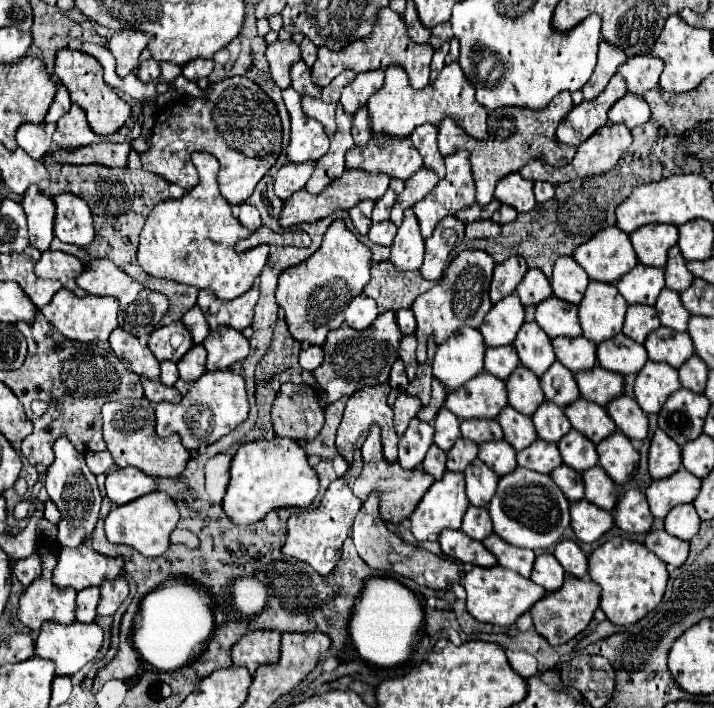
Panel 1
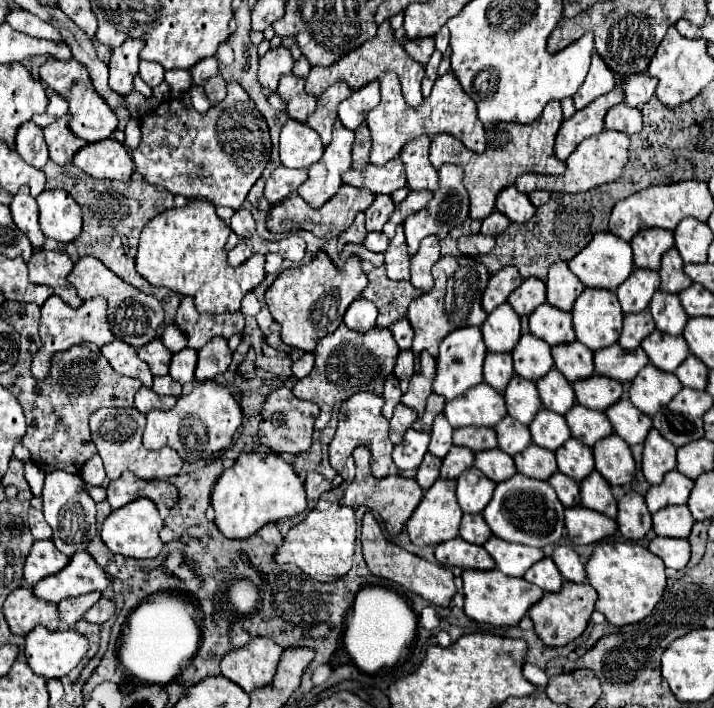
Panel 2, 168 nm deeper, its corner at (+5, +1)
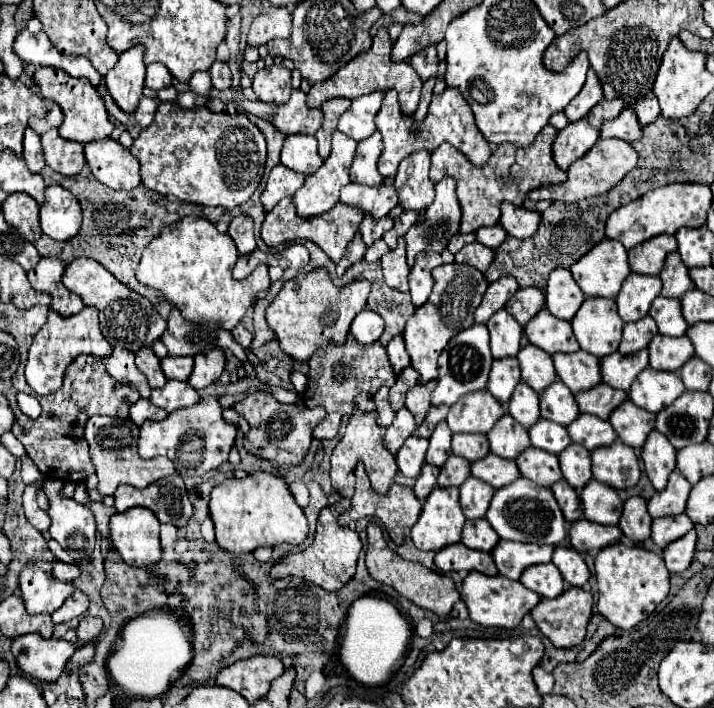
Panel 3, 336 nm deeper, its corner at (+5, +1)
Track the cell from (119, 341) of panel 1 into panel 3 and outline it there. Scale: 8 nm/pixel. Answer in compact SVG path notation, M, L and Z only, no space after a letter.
M113 348L111 356L109 358L103 358L103 364L105 364L107 372L115 380L119 380L121 384L127 384L127 386L137 388L137 392L141 394L141 398L149 398L151 388L145 382L145 376L137 370L133 358L135 358L133 352L123 350L123 348Z

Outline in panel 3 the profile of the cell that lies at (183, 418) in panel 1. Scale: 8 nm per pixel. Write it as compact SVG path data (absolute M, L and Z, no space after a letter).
M205 396L201 402L173 410L165 420L149 420L141 426L139 434L139 456L155 458L167 456L175 462L177 472L185 476L203 476L205 472L221 466L229 458L229 450L235 442L237 426L223 418L223 406L219 398Z

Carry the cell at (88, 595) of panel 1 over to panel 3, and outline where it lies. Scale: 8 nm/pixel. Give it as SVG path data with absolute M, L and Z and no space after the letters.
M75 590L75 594L71 594L71 596L65 600L65 604L63 604L59 610L55 610L51 616L53 616L53 622L55 622L55 624L71 622L71 620L75 620L75 618L81 618L81 616L87 612L87 608L89 608L89 598L87 598L87 594L81 592L81 590Z

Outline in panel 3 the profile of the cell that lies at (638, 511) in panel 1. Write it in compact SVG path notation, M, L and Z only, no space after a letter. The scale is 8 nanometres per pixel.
M631 496L625 506L619 520L621 532L635 544L641 544L651 534L651 516L647 512L647 502L641 496Z

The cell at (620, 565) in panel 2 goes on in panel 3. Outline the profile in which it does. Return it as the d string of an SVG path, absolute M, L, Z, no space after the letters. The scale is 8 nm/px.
M613 544L603 548L595 558L595 576L599 586L597 610L613 626L623 630L635 628L669 594L669 570L665 568L663 558L643 546Z

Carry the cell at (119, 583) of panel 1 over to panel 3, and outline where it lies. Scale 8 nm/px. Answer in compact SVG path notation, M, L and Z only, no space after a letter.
M83 616L83 620L81 620L79 626L77 626L77 638L79 638L81 642L89 642L89 640L97 638L101 630L103 630L103 620L101 620L99 616L97 616L97 618L93 618L93 616Z

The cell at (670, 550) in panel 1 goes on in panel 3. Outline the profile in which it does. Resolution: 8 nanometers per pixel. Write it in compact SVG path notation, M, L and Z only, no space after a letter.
M691 530L683 538L663 548L663 560L669 572L685 572L689 568L695 554L695 542L697 542L697 536L695 536L695 530Z

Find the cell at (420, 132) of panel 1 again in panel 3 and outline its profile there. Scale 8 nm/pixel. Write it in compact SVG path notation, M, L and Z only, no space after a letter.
M419 150L401 160L393 186L397 188L399 202L405 210L423 210L435 200L435 188L429 180L429 158L429 152Z

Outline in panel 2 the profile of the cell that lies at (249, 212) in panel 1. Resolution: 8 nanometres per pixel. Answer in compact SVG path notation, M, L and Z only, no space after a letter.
M243 208L233 214L229 226L239 238L251 238L255 234L255 220L249 214L249 210L243 210Z

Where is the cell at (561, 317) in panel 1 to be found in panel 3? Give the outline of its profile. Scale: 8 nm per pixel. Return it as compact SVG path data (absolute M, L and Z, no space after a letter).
M545 308L529 320L525 334L531 344L543 348L549 354L579 350L579 342L575 340L571 324L567 320L553 318L553 314L549 314Z

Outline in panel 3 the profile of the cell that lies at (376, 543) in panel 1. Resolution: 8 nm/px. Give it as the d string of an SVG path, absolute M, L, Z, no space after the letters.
M369 522L369 526L367 526L367 552L365 552L365 562L367 562L369 574L375 580L393 586L401 596L413 600L419 608L425 608L425 610L431 610L431 612L443 616L443 614L449 614L451 608L453 608L453 604L461 600L461 596L459 596L459 592L455 588L455 582L449 576L439 574L439 572L433 572L433 570L425 568L423 564L405 560L397 552L393 552L387 546L387 542L385 542L379 524L375 524L375 522Z

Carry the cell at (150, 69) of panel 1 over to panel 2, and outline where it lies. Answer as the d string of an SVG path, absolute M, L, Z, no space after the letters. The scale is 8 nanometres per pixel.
M141 62L139 64L139 76L143 78L143 82L145 84L149 84L149 86L159 86L161 82L163 82L163 74L165 74L165 70L161 68L161 64L157 64L157 62Z

